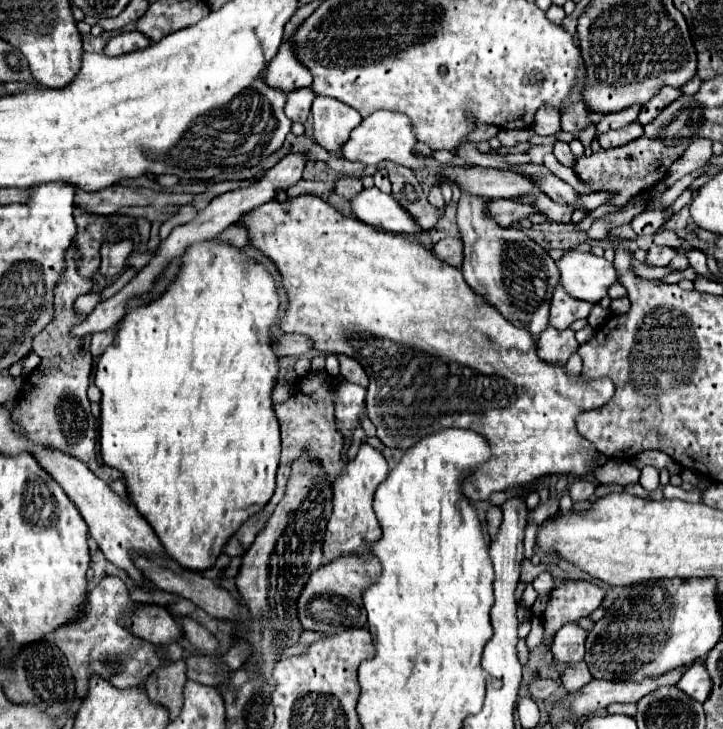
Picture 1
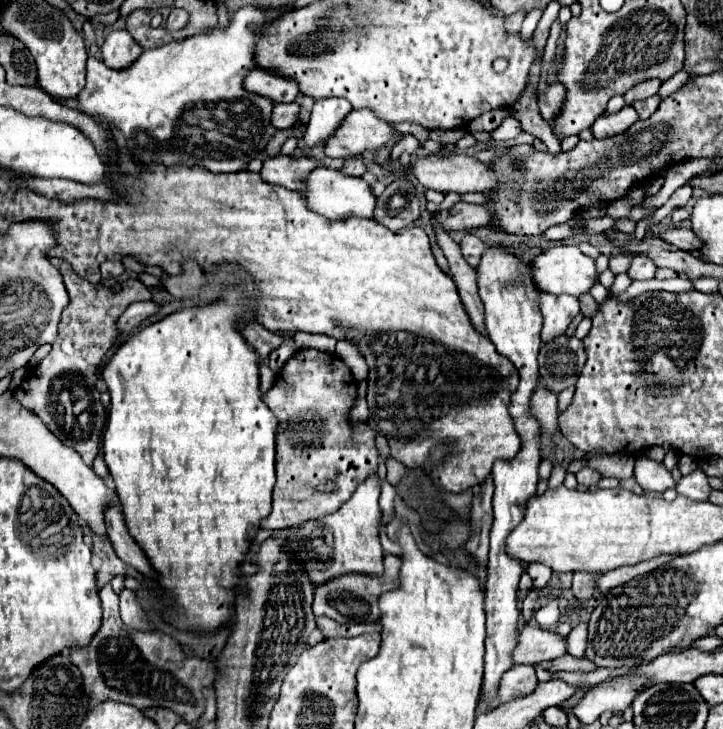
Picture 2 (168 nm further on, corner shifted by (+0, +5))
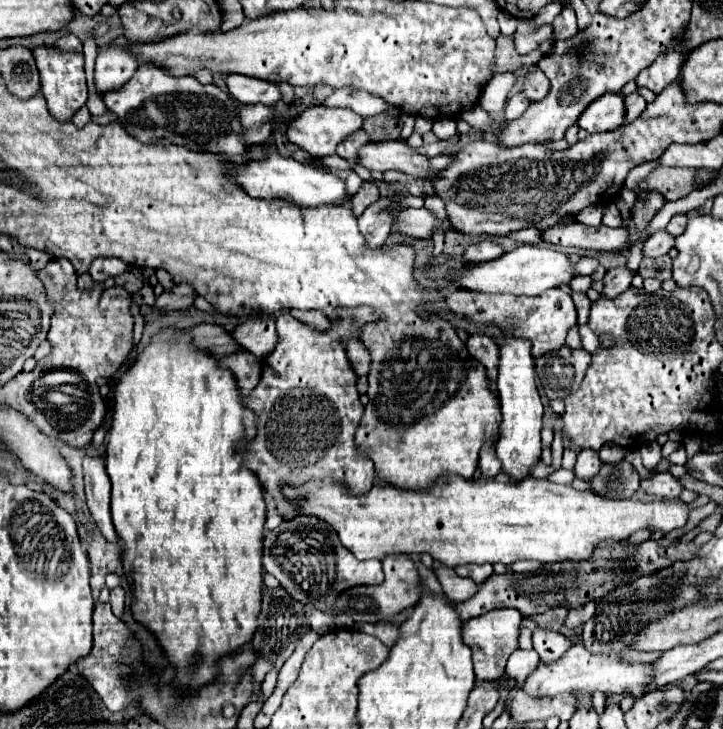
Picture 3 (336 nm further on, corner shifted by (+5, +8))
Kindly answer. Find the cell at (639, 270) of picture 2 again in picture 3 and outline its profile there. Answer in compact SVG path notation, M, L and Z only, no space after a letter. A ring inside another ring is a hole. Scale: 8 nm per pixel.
M616 267L612 271L606 271L604 275L604 291L602 291L602 297L618 297L620 293L624 293L628 287L630 287L630 281L632 281L634 273L630 273L626 267Z

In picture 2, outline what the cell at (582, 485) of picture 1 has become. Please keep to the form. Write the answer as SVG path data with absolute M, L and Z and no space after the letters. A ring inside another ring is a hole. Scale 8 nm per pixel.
M581 468L575 476L577 476L579 486L585 486L585 488L589 488L591 484L597 484L599 478L601 478L601 476L599 476L595 470L591 470L591 468Z

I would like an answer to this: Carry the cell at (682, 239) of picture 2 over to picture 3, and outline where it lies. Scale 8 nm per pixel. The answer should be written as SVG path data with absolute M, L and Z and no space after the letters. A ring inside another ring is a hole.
M658 231L650 239L646 239L646 243L642 247L642 255L644 257L660 257L660 255L666 255L672 247L674 247L674 237L668 235L666 231Z

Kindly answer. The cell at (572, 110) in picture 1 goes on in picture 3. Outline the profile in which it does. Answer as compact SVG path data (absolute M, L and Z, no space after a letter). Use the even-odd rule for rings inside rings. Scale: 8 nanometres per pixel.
M532 67L526 77L524 77L524 85L522 85L522 93L530 99L530 101L540 101L542 97L546 97L550 89L550 83L548 83L548 77L538 69L538 67Z

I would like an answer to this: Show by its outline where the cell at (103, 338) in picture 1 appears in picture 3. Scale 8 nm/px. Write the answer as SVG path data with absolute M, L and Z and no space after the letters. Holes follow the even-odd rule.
M180 283L174 285L172 291L164 291L158 299L154 309L162 309L162 311L172 311L172 309L186 309L194 303L194 299L198 297L196 289L190 283Z

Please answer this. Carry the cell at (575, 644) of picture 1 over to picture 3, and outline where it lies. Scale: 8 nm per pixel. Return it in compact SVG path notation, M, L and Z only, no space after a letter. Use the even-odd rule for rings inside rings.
M494 609L486 615L478 615L462 623L462 641L472 649L474 673L478 679L498 679L504 675L506 661L514 649L518 649L520 613L516 609Z

